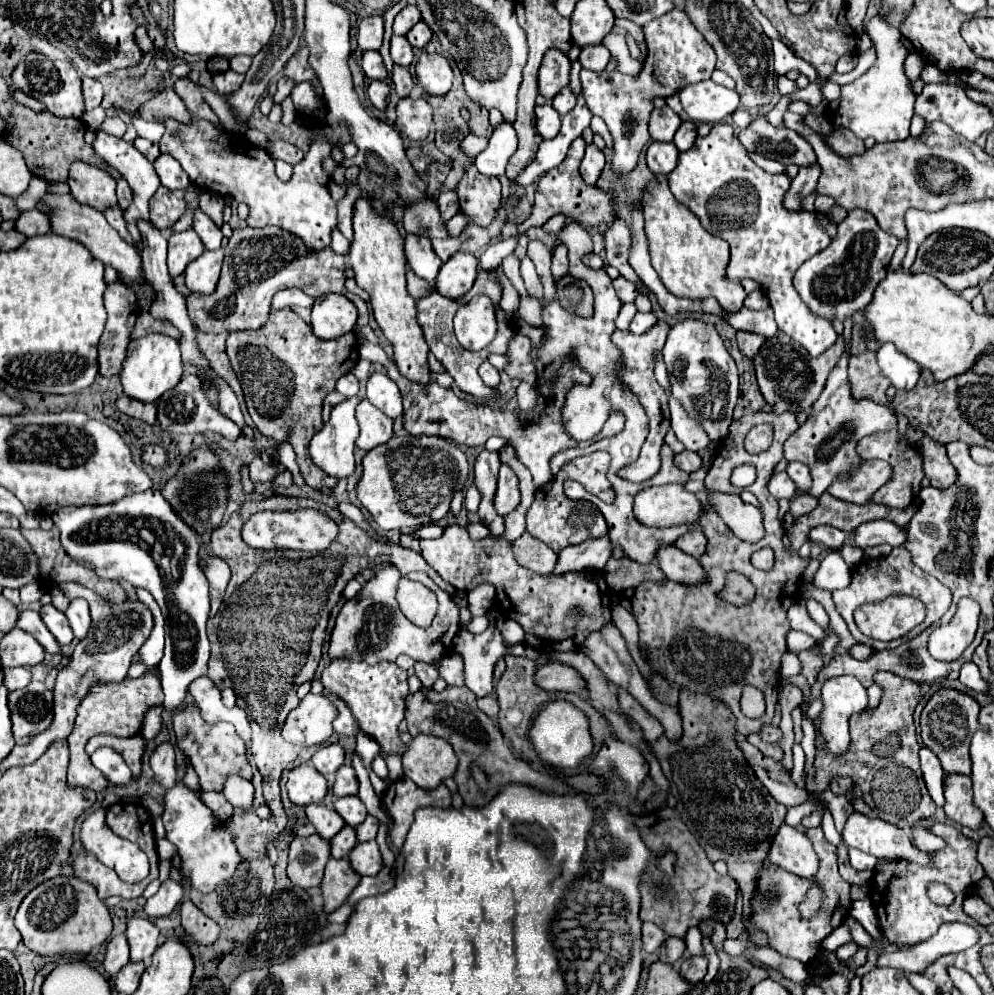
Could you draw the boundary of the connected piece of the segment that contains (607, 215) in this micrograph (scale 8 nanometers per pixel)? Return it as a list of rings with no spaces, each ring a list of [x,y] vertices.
[[[584,138],[574,140],[570,144],[566,160],[558,168],[550,170],[548,174],[544,174],[538,180],[538,190],[536,190],[532,216],[526,222],[522,222],[522,224],[526,224],[526,230],[530,226],[542,224],[542,220],[550,220],[550,212],[566,214],[568,218],[574,218],[574,220],[582,222],[584,228],[600,228],[600,230],[604,230],[608,226],[608,222],[612,222],[612,218],[616,216],[616,208],[614,208],[612,198],[608,194],[604,194],[602,190],[598,190],[596,186],[586,186],[586,182],[582,182],[582,178],[580,178],[579,166],[586,146]]]

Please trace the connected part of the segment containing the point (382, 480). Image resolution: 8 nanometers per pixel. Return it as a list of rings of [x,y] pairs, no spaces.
[[[414,436],[402,442],[386,442],[362,458],[362,478],[356,484],[356,496],[380,528],[410,530],[444,518],[454,492],[464,488],[466,478],[468,462],[456,444],[438,436]]]

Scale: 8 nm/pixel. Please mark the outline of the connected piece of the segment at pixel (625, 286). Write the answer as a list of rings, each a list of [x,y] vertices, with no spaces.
[[[616,278],[614,280],[614,290],[616,290],[616,294],[618,294],[618,298],[622,300],[622,302],[634,302],[634,298],[638,296],[638,290],[636,290],[636,286],[634,284],[630,284],[626,278]]]

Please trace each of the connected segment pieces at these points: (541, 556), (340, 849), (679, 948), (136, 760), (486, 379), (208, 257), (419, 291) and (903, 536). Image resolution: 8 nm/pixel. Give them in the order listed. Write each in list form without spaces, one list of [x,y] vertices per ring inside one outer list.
[[[524,532],[514,542],[514,556],[518,564],[524,564],[538,574],[548,574],[558,560],[558,554],[554,550],[550,550],[544,542],[538,542],[528,532]]]
[[[344,826],[332,840],[330,840],[330,848],[332,848],[332,858],[340,860],[346,858],[348,852],[356,846],[356,832],[352,826]]]
[[[668,938],[662,948],[660,948],[660,960],[666,964],[674,964],[676,960],[680,960],[686,952],[686,942],[678,940],[678,938]]]
[[[98,734],[98,736],[93,736],[88,741],[85,750],[88,755],[102,746],[110,746],[110,748],[118,750],[120,754],[124,754],[126,764],[132,770],[132,776],[138,778],[142,774],[142,756],[144,756],[146,744],[148,744],[148,740],[144,736],[140,736],[140,734],[138,736],[132,736],[132,738]]]
[[[488,361],[481,364],[478,373],[485,385],[488,387],[495,387],[500,383],[500,375],[498,370],[492,366]]]
[[[204,250],[202,256],[198,256],[190,266],[186,266],[186,286],[192,292],[198,294],[212,294],[218,278],[220,278],[220,268],[224,260],[224,250]]]
[[[406,268],[406,278],[408,278],[408,292],[410,296],[418,302],[426,296],[430,296],[434,292],[434,284],[428,284],[428,282],[422,282],[416,274],[410,274],[410,268]]]
[[[890,520],[866,522],[866,526],[858,526],[858,532],[856,532],[856,544],[860,548],[868,548],[876,544],[904,546],[906,540],[908,540],[906,528],[900,528]]]

